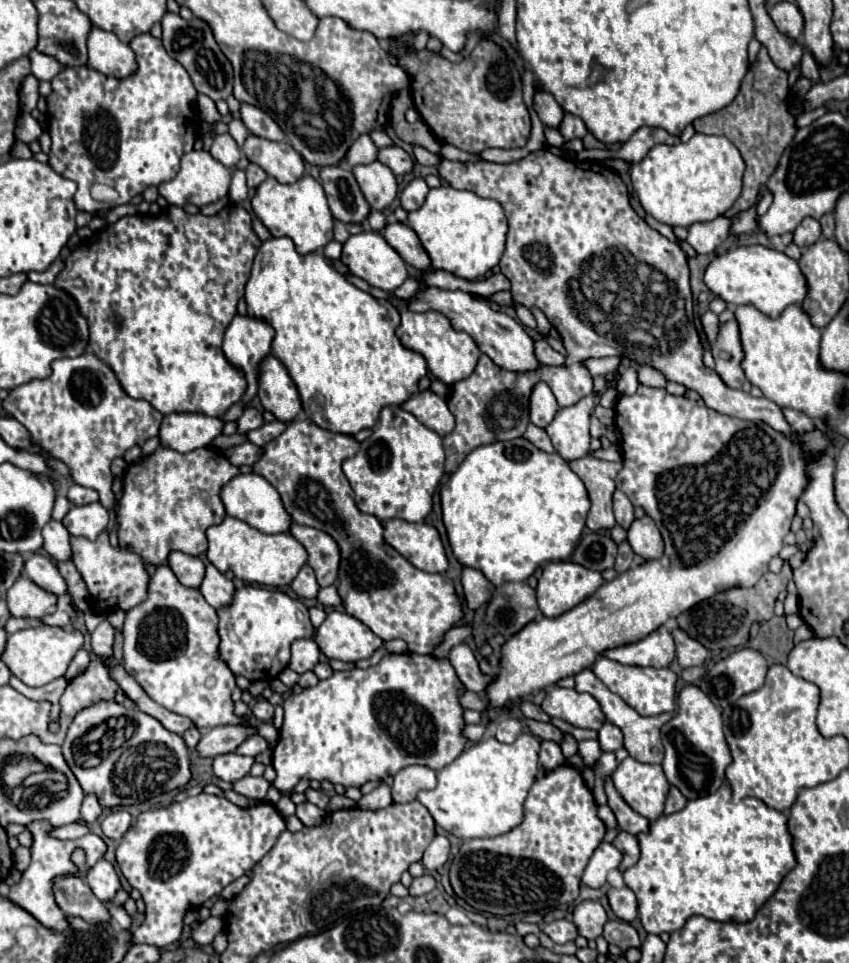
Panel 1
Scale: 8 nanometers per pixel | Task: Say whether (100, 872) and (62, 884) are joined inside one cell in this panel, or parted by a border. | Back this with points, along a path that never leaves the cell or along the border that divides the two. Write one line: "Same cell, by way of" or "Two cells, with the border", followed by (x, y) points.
Two cells, with the border (83, 874), (85, 883), (90, 887), (93, 895), (99, 901), (104, 902)

